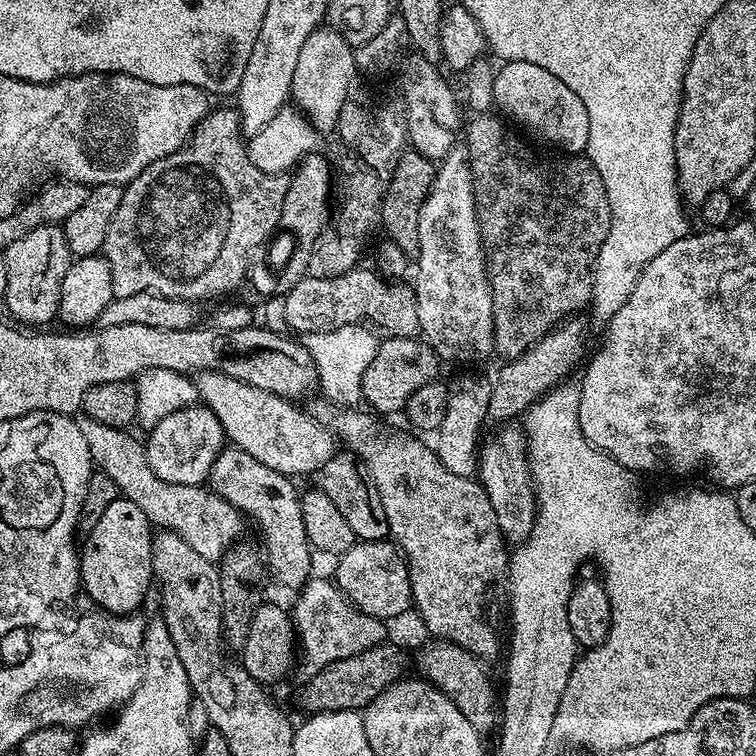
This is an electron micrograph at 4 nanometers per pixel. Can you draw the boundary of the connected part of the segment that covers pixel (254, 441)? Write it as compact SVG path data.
M197 372L194 379L196 389L200 392L200 400L218 418L229 445L246 450L262 466L270 466L270 470L278 470L289 478L296 476L311 477L338 451L338 441L327 428L322 427L307 411L304 412L291 400L285 400L278 394L270 394L270 390L258 390L258 386L250 386L246 382L238 382L221 372Z

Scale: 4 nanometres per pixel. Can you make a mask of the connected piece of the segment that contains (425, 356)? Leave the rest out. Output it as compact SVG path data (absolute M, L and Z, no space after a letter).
M390 336L379 341L379 348L373 361L366 366L365 372L358 381L360 392L369 409L380 412L396 412L405 407L414 394L414 390L422 390L422 386L433 383L437 379L436 371L442 366L442 360L436 355L431 345L416 336L398 338Z

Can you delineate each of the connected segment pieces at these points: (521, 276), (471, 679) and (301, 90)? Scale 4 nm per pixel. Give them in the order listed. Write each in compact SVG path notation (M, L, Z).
M473 115L462 136L468 139L464 140L473 174L477 220L493 296L495 351L501 352L504 358L511 358L530 350L530 346L539 342L557 324L589 307L596 259L602 250L602 242L606 242L610 234L612 211L606 186L587 155L539 156L511 132L513 129L499 115L494 115Z
M436 640L428 642L424 649L416 656L416 664L420 667L419 675L428 683L433 684L438 690L442 690L442 694L446 694L450 698L450 702L454 702L454 706L458 706L458 710L462 710L462 714L466 714L470 726L474 726L474 730L478 730L481 734L488 734L488 731L495 729L498 724L498 694L492 690L492 684L488 681L488 676L484 673L481 657L470 654L466 650L462 650L457 644L449 644L446 640Z
M317 26L302 42L302 51L298 53L298 67L294 69L291 103L303 113L305 119L317 129L328 134L340 123L340 111L349 103L348 91L352 88L352 79L358 76L353 45L342 38L342 34L331 26Z

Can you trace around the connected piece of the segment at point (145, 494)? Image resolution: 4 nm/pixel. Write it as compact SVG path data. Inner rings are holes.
M85 414L77 415L75 422L78 430L82 430L82 438L86 438L88 459L113 480L123 499L134 502L134 506L142 509L142 514L146 514L146 518L157 529L177 532L183 540L190 542L190 546L194 546L194 550L198 550L198 554L202 554L202 558L213 562L223 560L241 539L239 536L246 525L245 517L211 487L179 485L158 478L147 461L145 445L140 440L136 441L131 431L103 425Z

